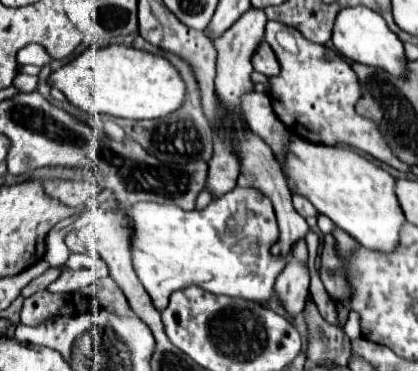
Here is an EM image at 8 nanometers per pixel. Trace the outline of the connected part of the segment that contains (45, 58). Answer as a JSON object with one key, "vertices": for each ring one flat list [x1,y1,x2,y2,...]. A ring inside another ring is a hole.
{"vertices":[[30,45,30,47,24,47,16,53,16,61,18,65,48,65,52,61,52,57,48,53,44,53,44,49,40,45]]}

